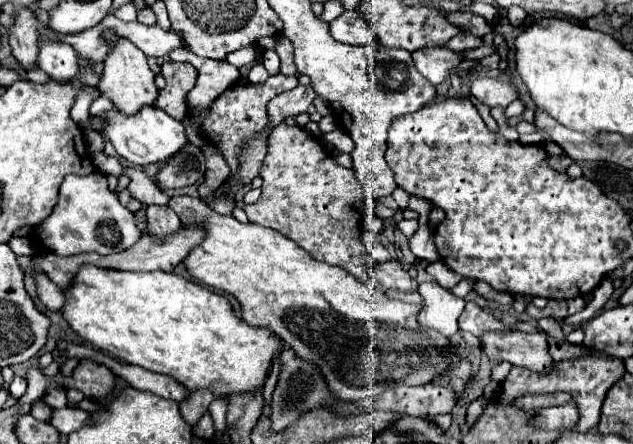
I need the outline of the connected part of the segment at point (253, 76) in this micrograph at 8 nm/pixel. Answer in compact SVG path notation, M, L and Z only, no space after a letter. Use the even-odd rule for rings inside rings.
M259 50L259 52L257 52L257 60L255 60L255 66L249 70L247 75L247 79L250 83L263 84L263 82L269 78L269 74L267 74L265 66L261 64L261 58L263 58L263 50Z

